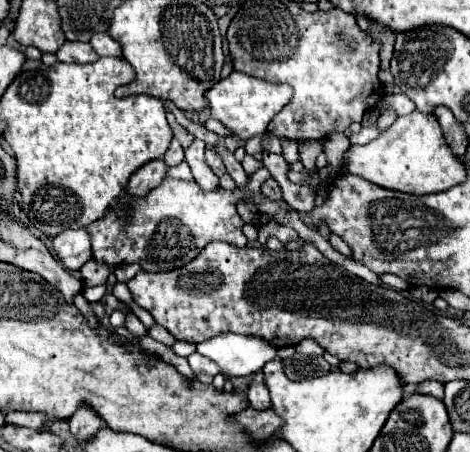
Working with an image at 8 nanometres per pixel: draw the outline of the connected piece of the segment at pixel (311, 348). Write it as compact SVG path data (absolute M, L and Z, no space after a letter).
M302 340L302 342L298 342L294 348L296 348L298 352L304 352L304 354L318 354L318 356L324 354L324 350L322 350L314 340Z

